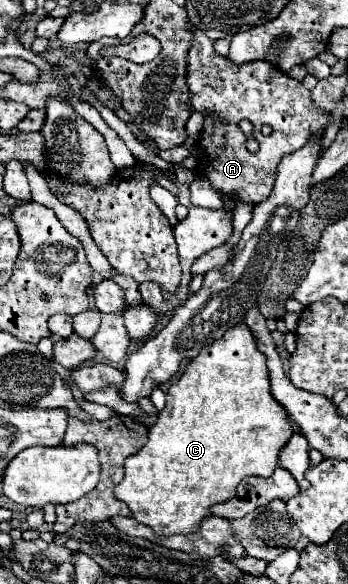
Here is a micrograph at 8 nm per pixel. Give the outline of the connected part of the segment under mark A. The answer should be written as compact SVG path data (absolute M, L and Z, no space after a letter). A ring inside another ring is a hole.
M192 29L194 43L190 49L188 65L188 87L190 87L190 107L192 111L216 113L226 119L226 123L214 123L208 119L202 129L202 139L198 145L198 175L204 175L212 189L222 195L232 195L234 199L246 203L262 203L276 177L276 167L280 159L304 145L308 135L318 133L330 121L330 115L320 113L310 99L310 91L286 73L280 75L272 61L256 61L242 65L242 69L232 69L226 57L220 57L212 49L212 41L204 37L198 29ZM248 119L252 123L252 137L258 141L258 151L248 153L248 137L240 129L240 121Z

